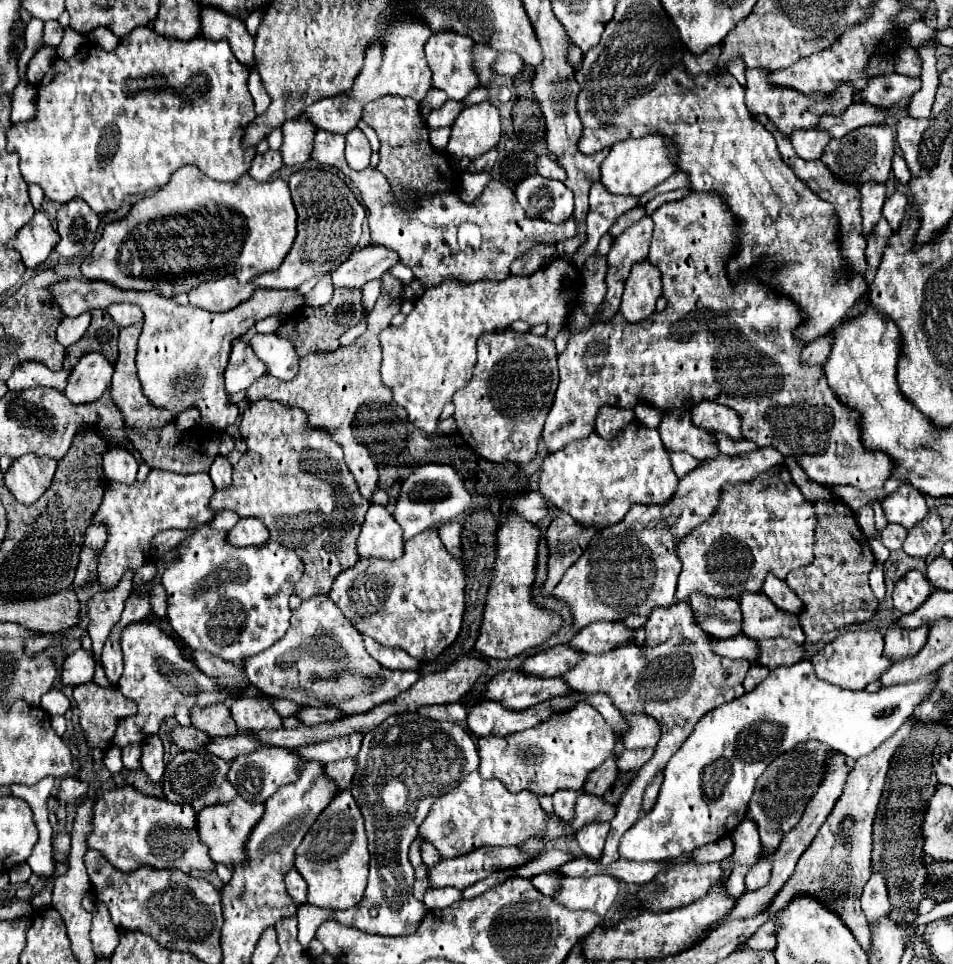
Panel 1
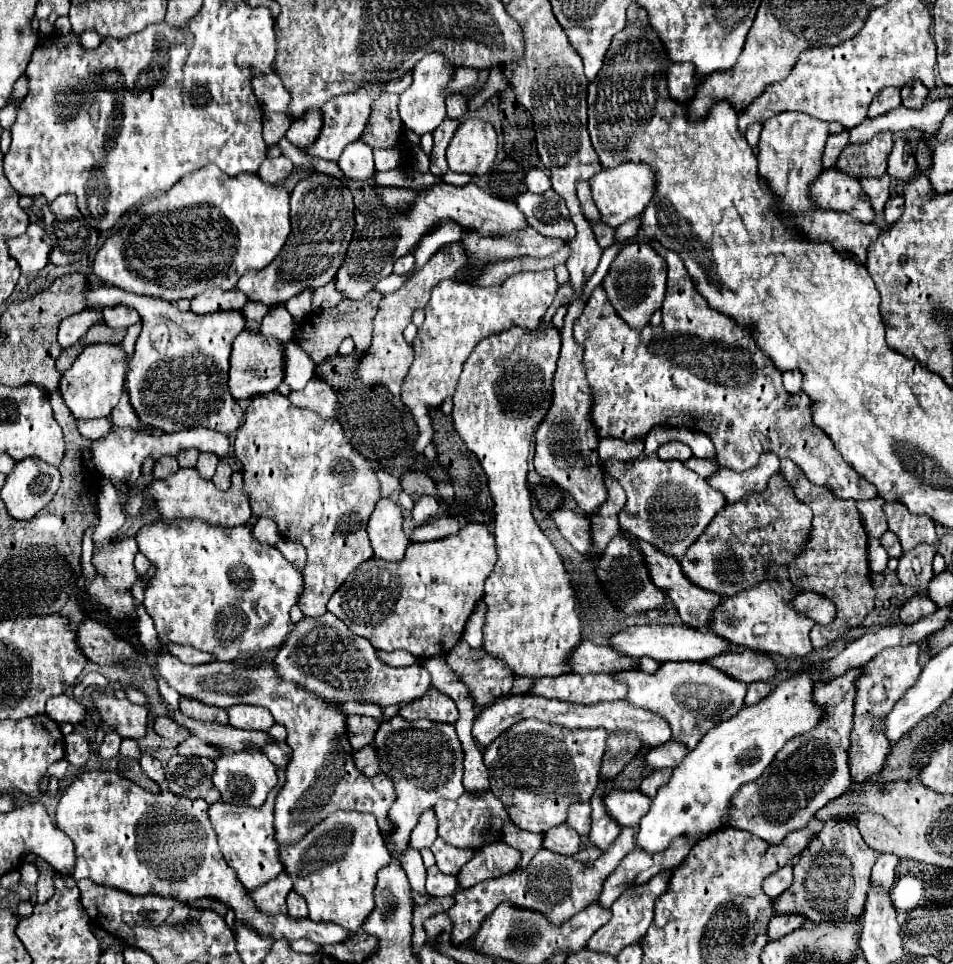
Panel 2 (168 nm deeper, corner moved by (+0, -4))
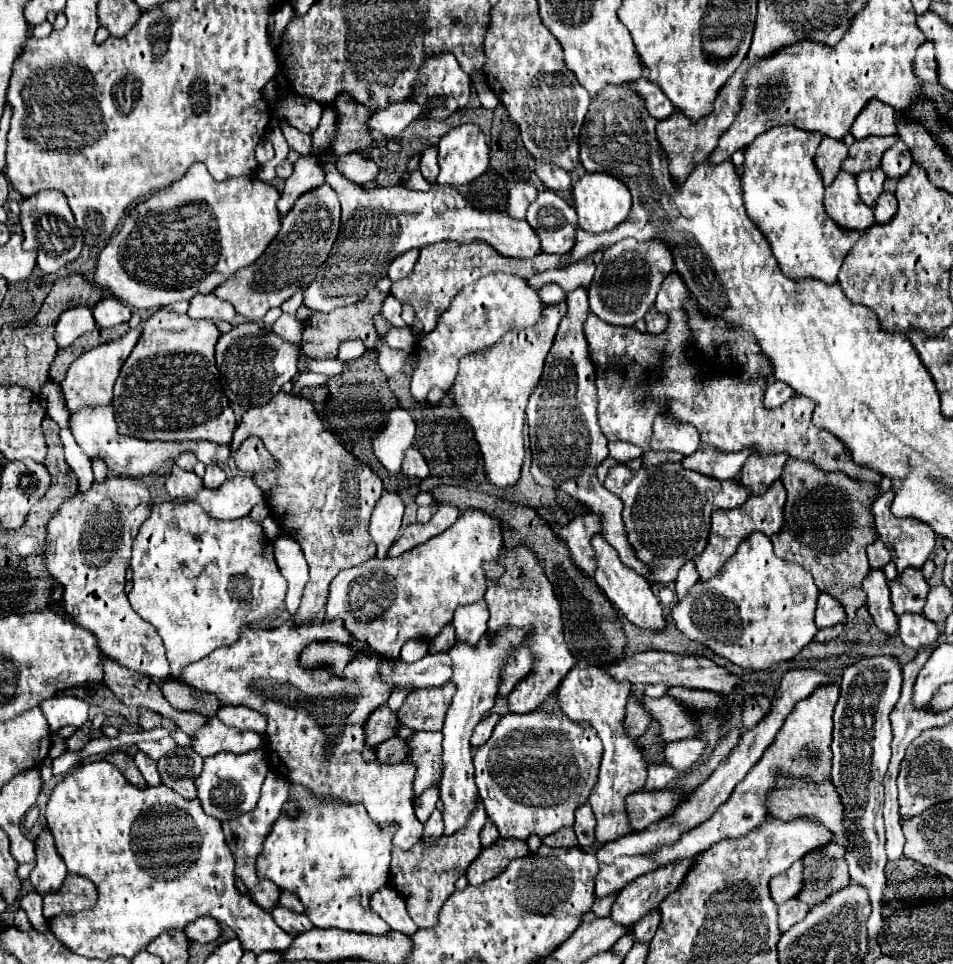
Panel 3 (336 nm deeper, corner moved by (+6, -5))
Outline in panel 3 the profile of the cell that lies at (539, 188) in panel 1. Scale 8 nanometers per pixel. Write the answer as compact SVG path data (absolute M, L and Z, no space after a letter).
M542 190L538 198L528 206L528 224L534 228L534 232L542 240L542 252L546 254L566 254L572 250L576 242L576 228L578 228L578 218L574 218L574 208L560 198L552 190Z

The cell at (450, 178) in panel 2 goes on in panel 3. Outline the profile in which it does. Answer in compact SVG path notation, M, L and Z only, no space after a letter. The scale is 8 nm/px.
M420 170L410 172L410 174L408 174L408 178L406 178L402 184L404 184L406 188L410 188L410 190L422 190L422 192L430 190L430 186L432 186L432 184L428 184L428 182L422 178Z

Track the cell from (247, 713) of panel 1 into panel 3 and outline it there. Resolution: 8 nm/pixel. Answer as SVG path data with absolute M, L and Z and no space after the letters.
M222 704L216 712L216 716L226 722L228 726L240 728L240 730L254 730L258 734L264 734L266 730L266 716L246 708L246 706L230 706L230 704Z

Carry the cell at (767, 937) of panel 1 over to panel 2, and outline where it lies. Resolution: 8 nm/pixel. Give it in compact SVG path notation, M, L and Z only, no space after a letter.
M780 915L780 917L772 917L768 923L768 939L776 941L780 937L790 935L792 931L796 931L798 927L802 927L804 917L800 915Z

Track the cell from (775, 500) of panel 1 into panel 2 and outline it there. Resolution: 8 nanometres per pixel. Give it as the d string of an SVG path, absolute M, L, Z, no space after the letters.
M782 473L770 477L766 491L746 495L716 513L708 529L688 547L680 559L686 579L720 597L758 587L768 577L768 565L788 567L808 545L812 533L812 509L798 501Z

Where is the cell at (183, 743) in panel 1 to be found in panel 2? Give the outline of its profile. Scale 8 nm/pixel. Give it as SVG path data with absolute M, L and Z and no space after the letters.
M158 717L154 723L154 731L168 743L168 745L180 745L184 739L190 737L190 731L184 729L182 725L178 725L174 719L170 717Z

